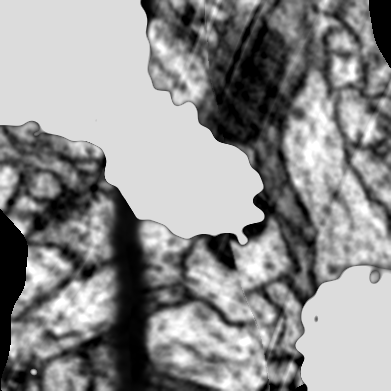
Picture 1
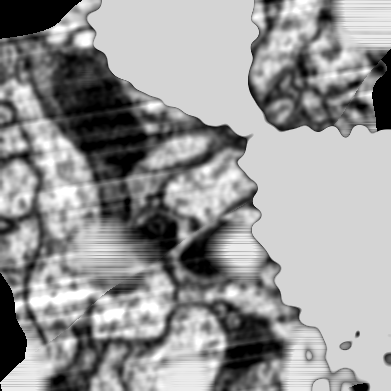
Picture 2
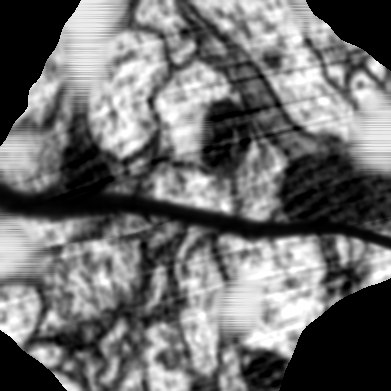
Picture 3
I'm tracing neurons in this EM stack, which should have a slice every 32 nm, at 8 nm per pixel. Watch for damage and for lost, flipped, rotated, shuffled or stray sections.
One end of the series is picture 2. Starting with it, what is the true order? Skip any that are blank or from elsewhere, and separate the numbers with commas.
2, 1, 3

